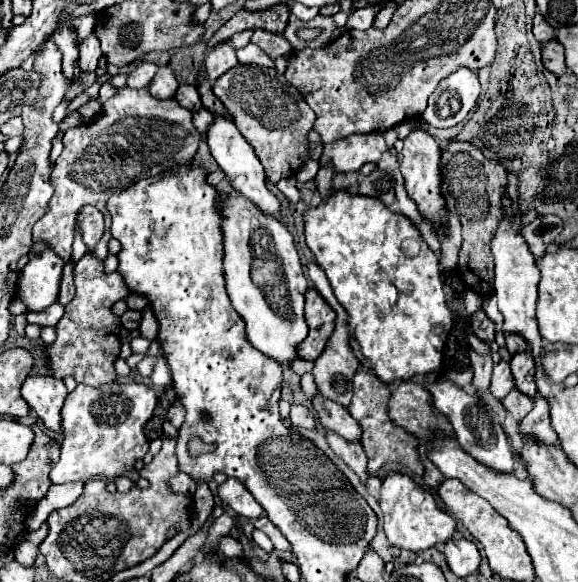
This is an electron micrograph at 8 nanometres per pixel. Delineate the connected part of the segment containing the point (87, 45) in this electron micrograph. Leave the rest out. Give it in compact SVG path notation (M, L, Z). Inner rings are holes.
M91 35L89 39L85 39L79 47L79 65L83 73L93 73L97 69L97 63L101 59L101 49L99 49L99 39L95 35Z

